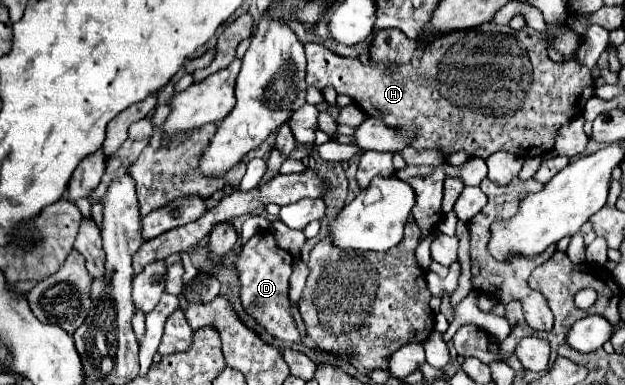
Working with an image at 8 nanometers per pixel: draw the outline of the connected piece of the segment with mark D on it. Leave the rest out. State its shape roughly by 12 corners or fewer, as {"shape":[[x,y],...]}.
{"shape":[[269,232],[235,260],[243,310],[301,344],[287,300],[293,256]]}

